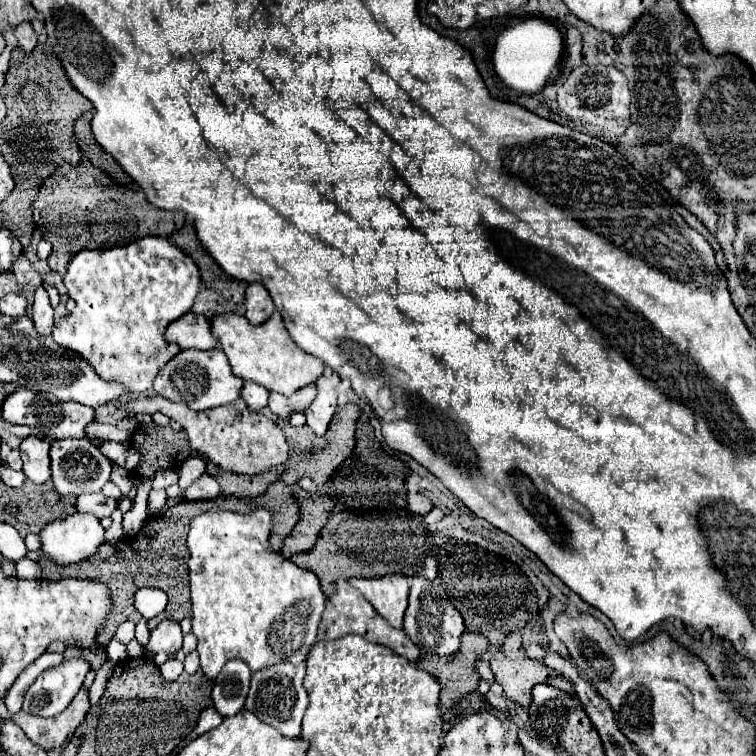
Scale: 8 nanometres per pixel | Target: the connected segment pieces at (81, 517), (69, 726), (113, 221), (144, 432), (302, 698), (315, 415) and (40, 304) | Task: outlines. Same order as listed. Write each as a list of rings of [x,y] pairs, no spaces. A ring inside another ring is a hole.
[[[72,513],[64,519],[54,519],[48,523],[42,531],[42,551],[54,559],[60,565],[70,565],[70,563],[80,563],[82,559],[88,559],[90,555],[96,553],[96,549],[104,543],[104,527],[100,525],[100,519],[92,513]]]
[[[82,687],[74,697],[74,701],[52,719],[40,719],[24,713],[24,717],[12,717],[12,721],[18,723],[22,731],[28,735],[28,739],[32,739],[36,745],[40,745],[42,749],[54,749],[62,747],[68,735],[74,733],[78,725],[82,725],[88,711],[90,711],[90,697],[88,689]]]
[[[82,159],[78,165],[64,163],[44,181],[36,203],[32,205],[36,229],[40,229],[44,239],[52,243],[48,265],[60,275],[64,275],[72,255],[76,255],[80,249],[108,249],[128,245],[130,239],[136,241],[146,235],[170,237],[186,223],[184,213],[170,213],[148,203],[142,189],[130,189],[126,185],[100,185],[96,177],[108,175],[96,169],[88,159]],[[52,211],[62,215],[62,223],[56,227],[52,225]]]
[[[140,425],[132,441],[142,453],[140,467],[134,471],[138,477],[154,477],[158,469],[178,469],[190,455],[188,435],[172,427]]]
[[[276,663],[270,667],[264,667],[252,675],[250,691],[244,701],[244,709],[252,711],[262,723],[268,723],[276,727],[282,735],[288,737],[300,737],[300,723],[304,717],[304,711],[308,707],[308,693],[302,685],[306,665],[292,665],[292,663]]]
[[[332,375],[332,377],[320,377],[316,381],[318,385],[318,395],[312,403],[312,407],[308,407],[308,411],[304,411],[306,415],[306,421],[308,421],[308,427],[316,433],[316,435],[324,435],[324,431],[328,431],[328,425],[338,409],[338,403],[336,403],[336,387],[338,383],[338,375]]]
[[[36,287],[36,297],[34,297],[34,307],[32,307],[32,321],[38,331],[38,335],[46,337],[52,333],[54,327],[54,309],[50,307],[48,293],[44,287]]]

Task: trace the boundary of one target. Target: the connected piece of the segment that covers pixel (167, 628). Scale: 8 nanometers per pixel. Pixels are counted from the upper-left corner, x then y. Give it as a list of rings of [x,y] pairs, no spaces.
[[[162,621],[152,633],[150,633],[150,641],[144,647],[144,653],[176,653],[182,649],[182,629],[180,623],[176,621]]]

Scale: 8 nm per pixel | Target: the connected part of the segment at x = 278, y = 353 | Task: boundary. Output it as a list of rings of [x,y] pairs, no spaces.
[[[274,311],[274,315],[258,327],[236,313],[216,315],[212,317],[212,333],[220,339],[220,345],[232,365],[234,375],[242,377],[244,381],[264,385],[268,391],[292,395],[298,389],[314,383],[324,373],[326,367],[318,357],[312,357],[310,353],[302,351],[292,341],[278,311]]]

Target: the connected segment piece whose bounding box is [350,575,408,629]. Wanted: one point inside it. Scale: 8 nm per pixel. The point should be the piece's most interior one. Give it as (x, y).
(389, 596)

